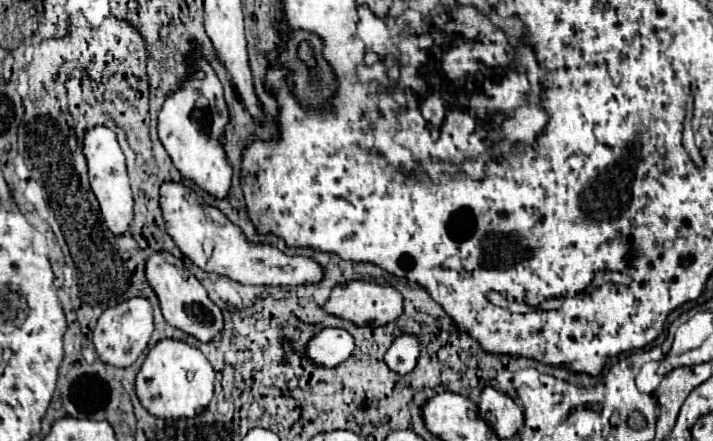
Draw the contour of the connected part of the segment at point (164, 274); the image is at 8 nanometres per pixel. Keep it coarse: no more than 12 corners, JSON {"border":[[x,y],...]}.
{"border":[[170,253],[146,263],[168,325],[200,343],[224,317],[202,283]]}

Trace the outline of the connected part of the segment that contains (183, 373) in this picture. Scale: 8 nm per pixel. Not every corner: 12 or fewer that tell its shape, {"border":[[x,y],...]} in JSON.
{"border":[[162,339],[136,375],[140,403],[192,419],[212,401],[214,369]]}

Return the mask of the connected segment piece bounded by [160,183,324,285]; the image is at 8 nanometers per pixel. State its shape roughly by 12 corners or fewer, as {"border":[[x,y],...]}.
{"border":[[164,183],[166,231],[204,271],[244,285],[324,279],[310,257],[248,241],[222,211]]}

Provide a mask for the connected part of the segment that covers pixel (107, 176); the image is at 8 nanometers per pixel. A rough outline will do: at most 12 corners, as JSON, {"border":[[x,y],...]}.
{"border":[[114,131],[84,135],[92,191],[114,235],[130,229],[134,201]]}

